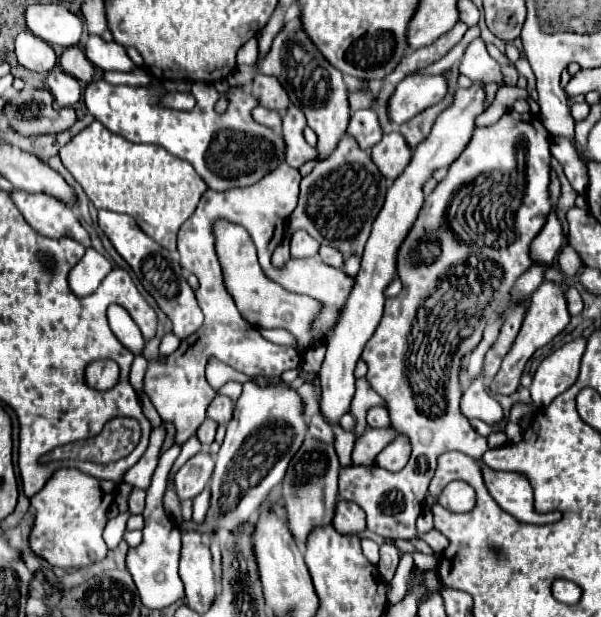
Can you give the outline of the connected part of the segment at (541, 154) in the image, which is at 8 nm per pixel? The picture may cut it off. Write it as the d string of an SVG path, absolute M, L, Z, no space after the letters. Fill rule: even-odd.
M509 111L497 123L489 127L477 127L467 149L459 155L455 163L451 163L447 177L437 183L431 195L425 197L417 221L413 223L411 231L407 233L405 241L397 251L397 275L403 281L403 291L397 297L385 301L383 319L377 325L375 335L367 341L361 357L367 361L369 367L369 385L387 403L391 427L399 433L409 435L413 453L409 463L397 473L371 465L375 461L375 455L391 441L391 433L388 429L369 429L355 441L355 449L351 455L355 465L341 467L339 473L339 497L357 503L367 515L367 529L391 541L422 539L437 555L441 555L443 549L449 547L449 539L436 529L421 535L417 531L415 521L421 513L425 491L435 473L437 457L441 453L461 451L469 457L479 459L487 451L487 439L481 437L469 425L467 417L459 409L459 401L463 395L461 365L463 359L481 343L487 319L495 315L499 303L513 289L515 281L527 269L537 265L531 257L531 241L541 231L545 215L551 209L547 193L551 169L549 145L551 135L543 127L539 117L533 113L519 115L515 111ZM437 301L445 301L445 305L437 307ZM421 307L429 313L429 323L433 327L415 327L417 321L413 321L413 317L417 317L417 309Z

